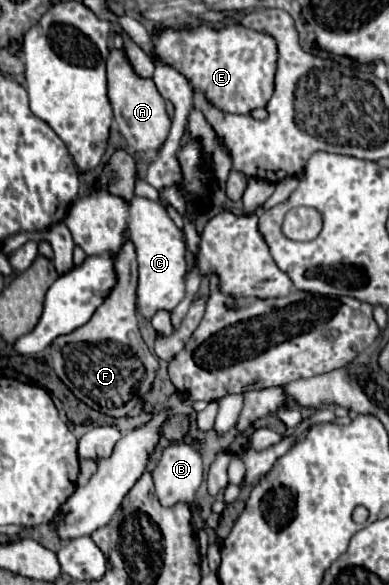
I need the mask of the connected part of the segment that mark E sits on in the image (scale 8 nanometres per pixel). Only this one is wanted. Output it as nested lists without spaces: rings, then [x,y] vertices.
[[[229,22],[221,28],[161,28],[151,34],[153,56],[167,66],[181,62],[179,74],[187,78],[193,90],[201,92],[213,106],[227,114],[249,116],[255,108],[265,108],[273,96],[273,78],[277,72],[277,42],[273,36],[249,30],[239,22]]]

